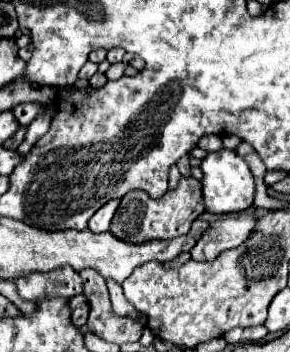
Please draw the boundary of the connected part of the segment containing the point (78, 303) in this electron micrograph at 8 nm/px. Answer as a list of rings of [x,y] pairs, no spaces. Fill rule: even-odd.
[[[82,295],[72,297],[70,299],[70,309],[72,309],[72,323],[74,327],[84,327],[86,319],[88,319],[88,301],[84,301]]]

